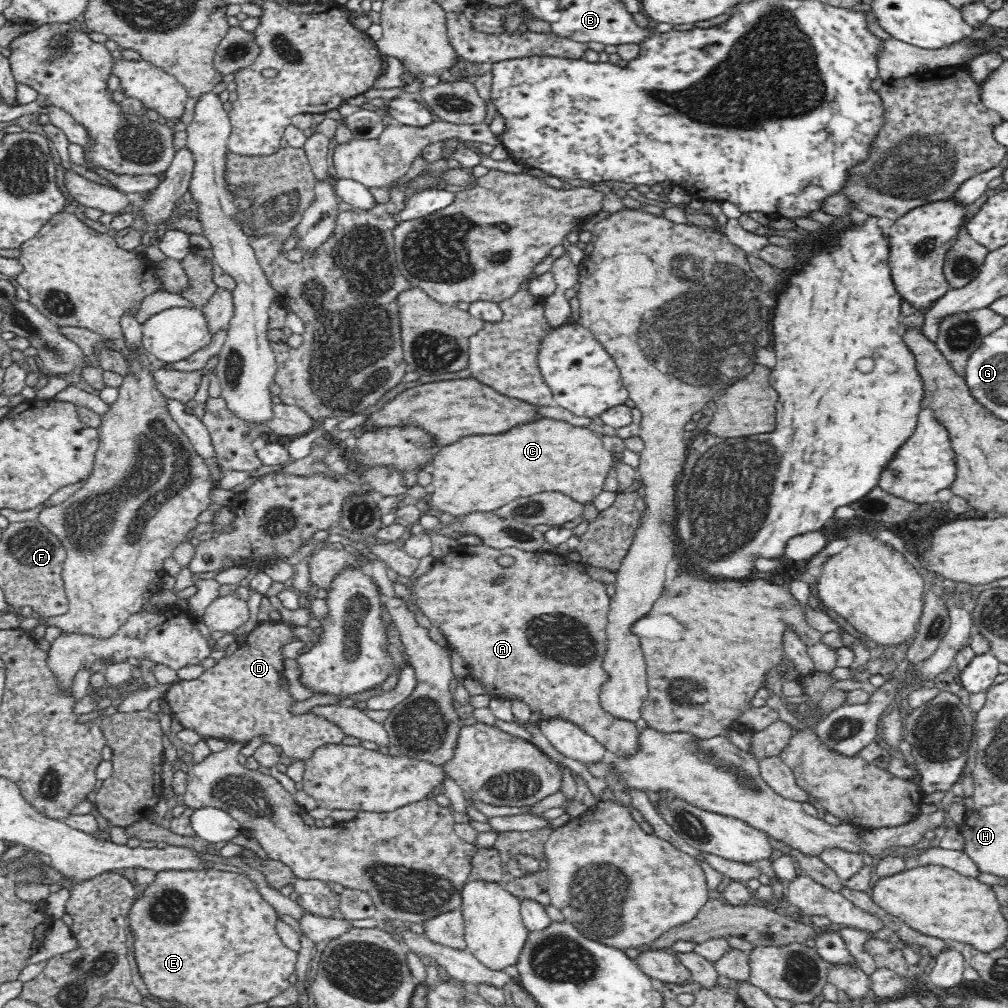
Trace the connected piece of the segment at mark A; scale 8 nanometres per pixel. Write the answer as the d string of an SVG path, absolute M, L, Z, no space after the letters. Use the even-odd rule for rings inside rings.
M484 544L480 546L460 545L437 559L433 565L434 568L430 572L426 572L424 576L418 577L411 584L411 590L413 590L413 596L415 596L414 604L439 629L451 648L456 650L467 662L470 676L483 683L488 696L519 698L528 704L531 711L540 710L546 717L555 716L556 718L569 720L577 724L580 728L583 728L590 736L596 738L606 749L612 751L617 758L622 756L629 757L639 751L641 747L639 746L641 730L636 728L635 722L612 717L612 715L609 715L602 709L599 701L600 686L608 680L608 673L602 670L602 658L604 658L606 651L607 616L610 608L610 596L606 593L604 583L600 583L587 576L580 565L573 564L564 554L560 555L556 552L550 552L547 555L543 555L537 552L523 551L514 547L498 550ZM500 556L511 556L514 561L510 566L501 566L498 563ZM498 576L504 576L506 581L500 585L492 584L492 580L498 578Z

